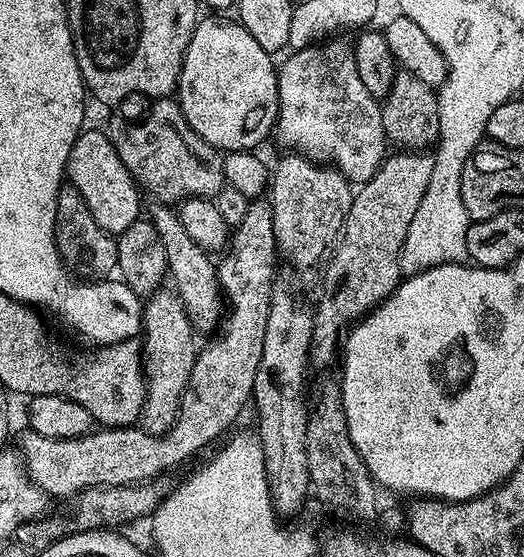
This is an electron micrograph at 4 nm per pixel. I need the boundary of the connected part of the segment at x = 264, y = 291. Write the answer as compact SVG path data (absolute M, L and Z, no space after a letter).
M254 199L251 200L248 212L244 214L244 219L240 224L233 226L230 239L228 242L228 248L221 254L220 260L217 262L218 267L218 282L222 288L222 296L225 304L228 308L224 313L224 324L221 326L220 332L217 335L211 336L207 345L203 344L198 350L198 357L194 360L194 366L190 372L190 381L186 384L186 390L182 393L182 402L180 403L180 411L178 412L178 422L167 431L167 433L161 435L155 435L153 433L146 432L141 427L102 427L97 431L91 432L84 437L69 437L68 439L60 439L59 437L45 437L39 433L33 431L26 431L26 434L22 437L22 445L20 444L20 452L22 455L22 461L26 465L26 473L31 479L37 483L37 485L47 493L51 498L54 497L70 497L75 495L81 495L88 489L100 489L103 487L109 487L111 485L140 485L148 481L153 481L159 475L166 475L169 469L174 469L177 465L185 463L189 457L194 457L201 451L205 445L210 445L238 416L242 413L242 408L247 404L251 404L254 396L254 384L256 383L256 371L260 367L260 355L264 351L264 331L268 327L268 311L270 310L270 304L272 303L272 291L274 290L274 283L276 280L276 274L274 274L274 264L280 261L280 254L278 252L278 244L276 243L276 235L274 234L274 207L266 199Z

